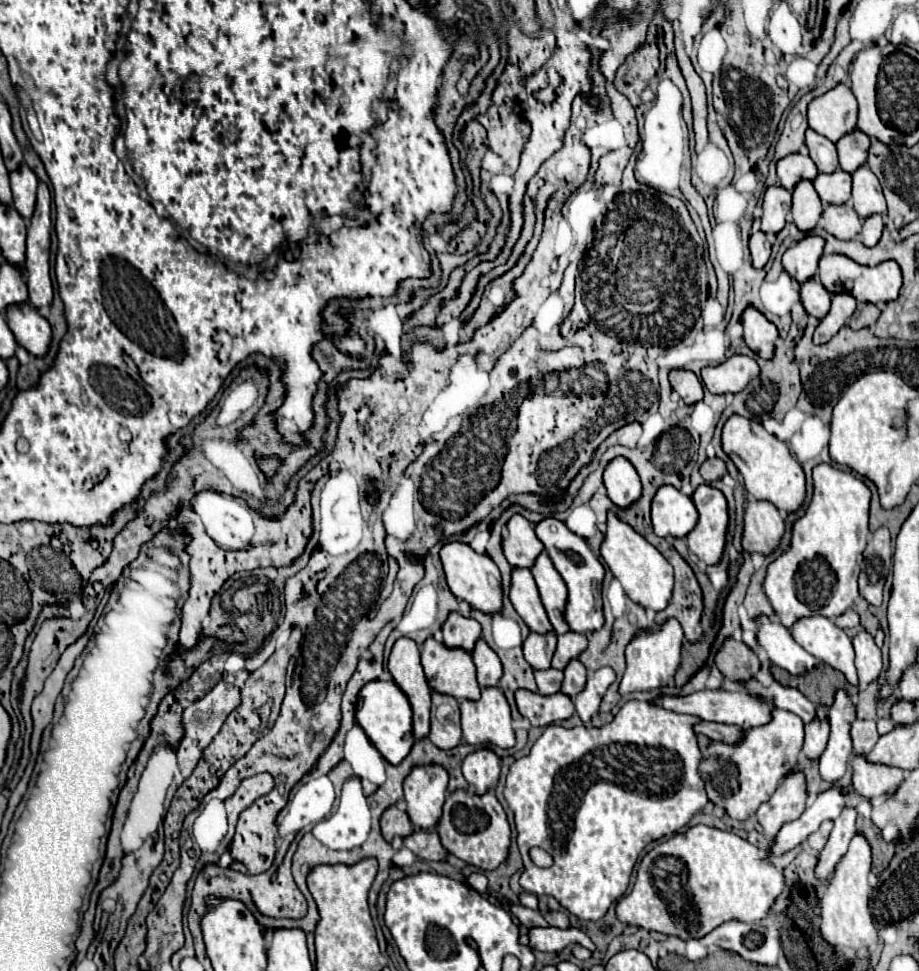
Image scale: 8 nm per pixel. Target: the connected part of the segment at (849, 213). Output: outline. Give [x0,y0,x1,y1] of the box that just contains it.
[820,203,864,239]

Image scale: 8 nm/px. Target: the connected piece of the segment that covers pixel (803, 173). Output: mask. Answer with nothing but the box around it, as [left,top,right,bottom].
[776,153,818,191]

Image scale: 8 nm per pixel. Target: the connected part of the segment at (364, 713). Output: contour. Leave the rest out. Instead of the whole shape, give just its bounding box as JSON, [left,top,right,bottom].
[356,679,414,765]

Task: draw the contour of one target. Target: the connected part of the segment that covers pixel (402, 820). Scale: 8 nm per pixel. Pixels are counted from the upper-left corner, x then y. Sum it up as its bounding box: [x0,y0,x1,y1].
[380,805,414,841]

